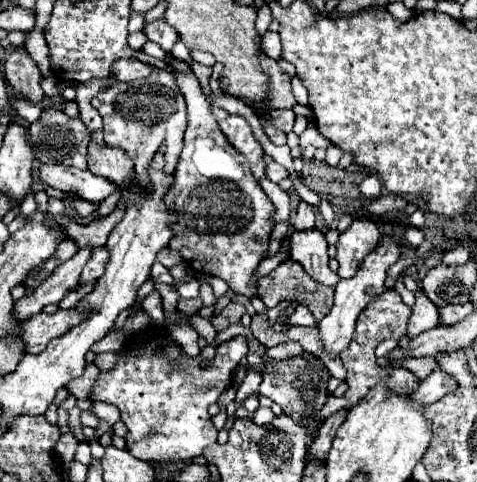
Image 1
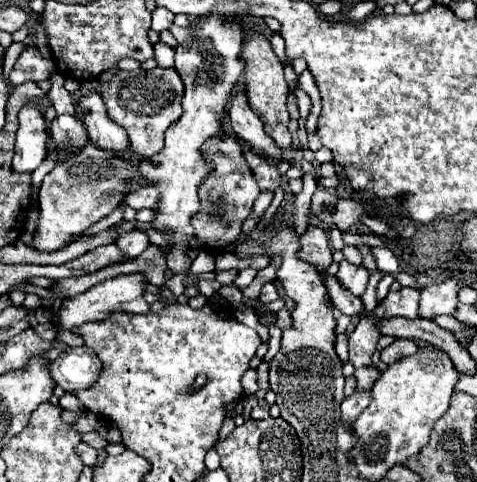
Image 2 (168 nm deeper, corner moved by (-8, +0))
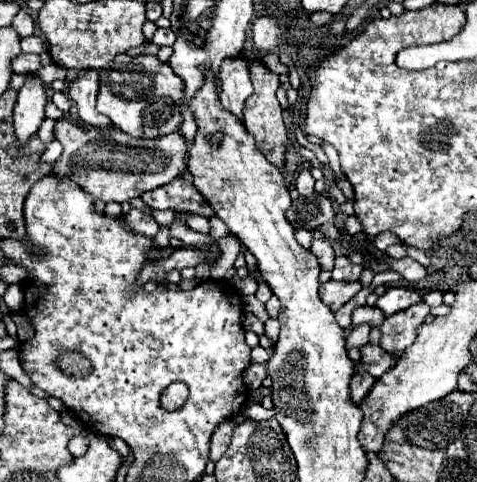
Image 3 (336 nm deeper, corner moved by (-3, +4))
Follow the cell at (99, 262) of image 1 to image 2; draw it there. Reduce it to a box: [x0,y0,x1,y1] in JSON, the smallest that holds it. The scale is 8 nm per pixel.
[116,229,150,257]

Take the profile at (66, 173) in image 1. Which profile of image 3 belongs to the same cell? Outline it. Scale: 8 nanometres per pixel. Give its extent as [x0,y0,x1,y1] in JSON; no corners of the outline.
[141,179,213,217]

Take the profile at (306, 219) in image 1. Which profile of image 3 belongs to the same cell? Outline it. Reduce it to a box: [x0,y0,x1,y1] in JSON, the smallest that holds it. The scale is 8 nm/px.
[311,239,335,271]

